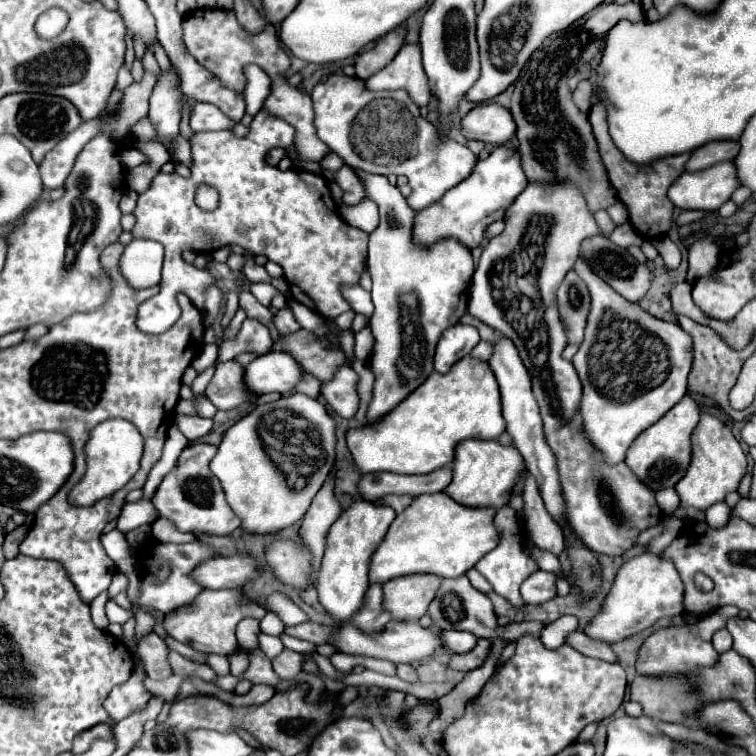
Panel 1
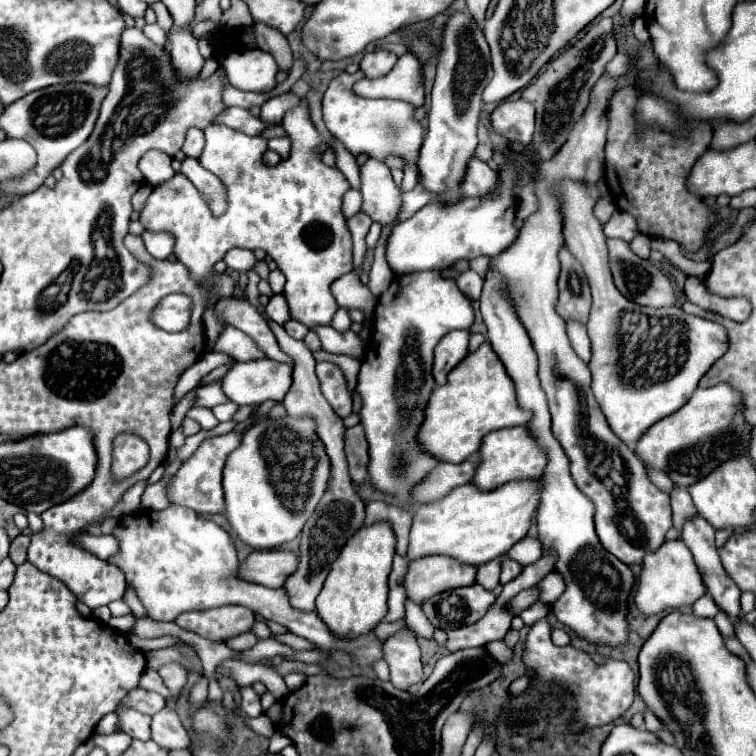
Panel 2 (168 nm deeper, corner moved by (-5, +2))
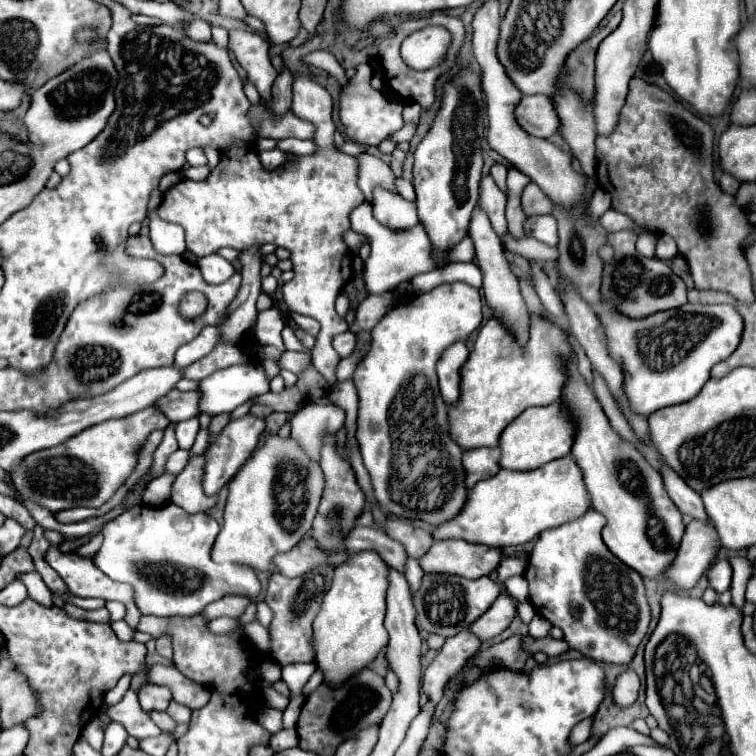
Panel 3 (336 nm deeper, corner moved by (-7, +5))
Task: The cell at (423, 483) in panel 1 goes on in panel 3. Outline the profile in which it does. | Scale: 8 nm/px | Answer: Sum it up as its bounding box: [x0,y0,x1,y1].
[462,448,500,488]

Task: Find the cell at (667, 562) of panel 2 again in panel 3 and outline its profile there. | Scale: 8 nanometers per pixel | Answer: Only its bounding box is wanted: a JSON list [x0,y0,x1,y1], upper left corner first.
[666,520,720,590]

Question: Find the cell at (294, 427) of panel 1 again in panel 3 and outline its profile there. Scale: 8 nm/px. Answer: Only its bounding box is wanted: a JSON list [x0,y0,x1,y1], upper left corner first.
[214,436,324,574]

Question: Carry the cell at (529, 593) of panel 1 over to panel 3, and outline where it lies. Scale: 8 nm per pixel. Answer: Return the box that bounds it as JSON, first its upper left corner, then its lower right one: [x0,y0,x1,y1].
[468,596,518,642]

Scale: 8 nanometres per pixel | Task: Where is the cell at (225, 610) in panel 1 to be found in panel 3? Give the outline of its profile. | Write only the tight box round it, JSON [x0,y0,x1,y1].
[204,596,250,620]

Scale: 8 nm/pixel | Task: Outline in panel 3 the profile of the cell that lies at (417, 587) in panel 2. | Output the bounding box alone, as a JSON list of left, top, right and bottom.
[420,540,502,578]

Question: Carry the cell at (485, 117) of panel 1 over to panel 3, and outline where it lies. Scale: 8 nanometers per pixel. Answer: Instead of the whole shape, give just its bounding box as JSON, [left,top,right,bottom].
[516,94,560,138]

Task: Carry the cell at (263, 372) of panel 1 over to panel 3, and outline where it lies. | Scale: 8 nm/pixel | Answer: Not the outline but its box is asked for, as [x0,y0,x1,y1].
[198,364,270,414]

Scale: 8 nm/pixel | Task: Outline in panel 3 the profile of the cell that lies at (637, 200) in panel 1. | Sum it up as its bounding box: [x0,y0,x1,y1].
[596,78,754,304]

